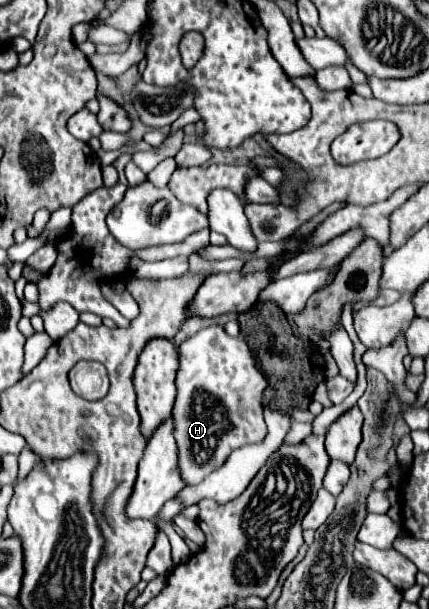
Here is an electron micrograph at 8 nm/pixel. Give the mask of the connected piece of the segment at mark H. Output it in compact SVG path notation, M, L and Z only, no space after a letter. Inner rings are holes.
M221 324L199 330L179 346L179 354L181 366L173 408L175 440L179 444L181 476L187 486L195 486L217 470L235 448L261 442L267 434L261 406L267 378L257 368L247 342L231 338Z

